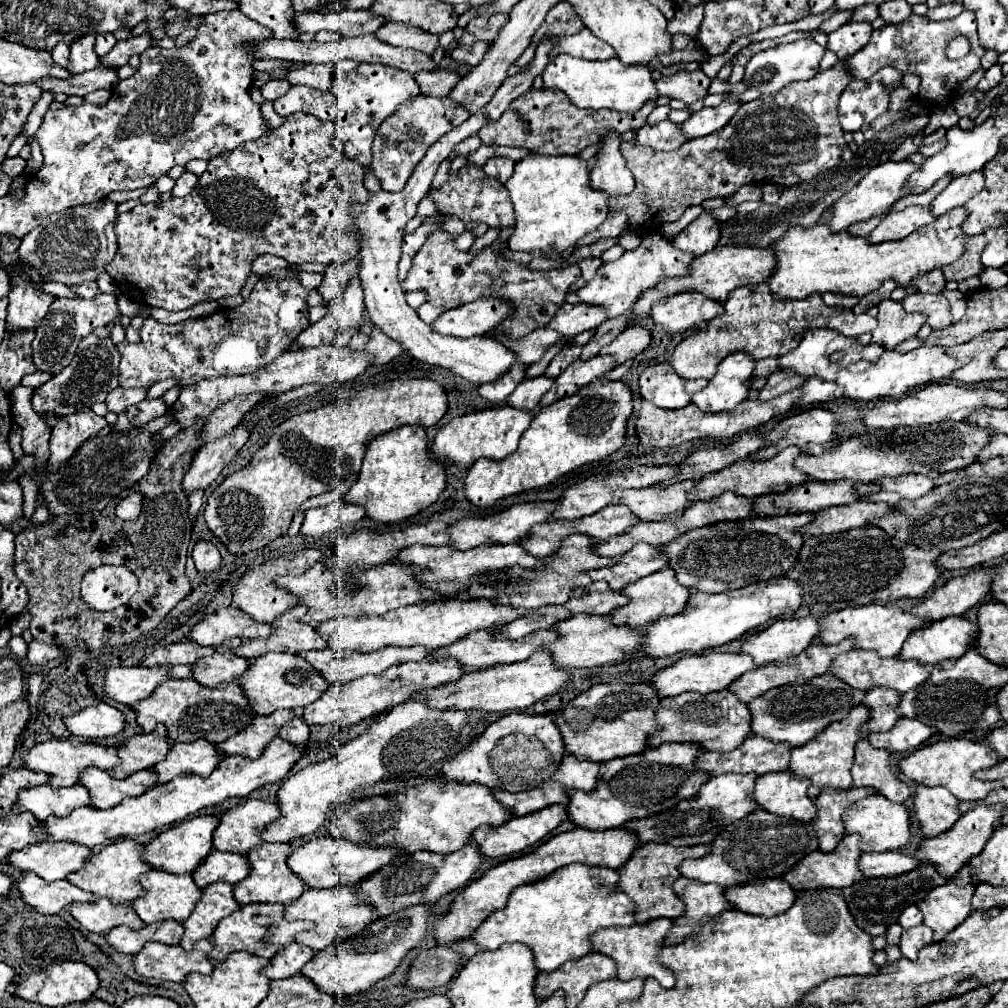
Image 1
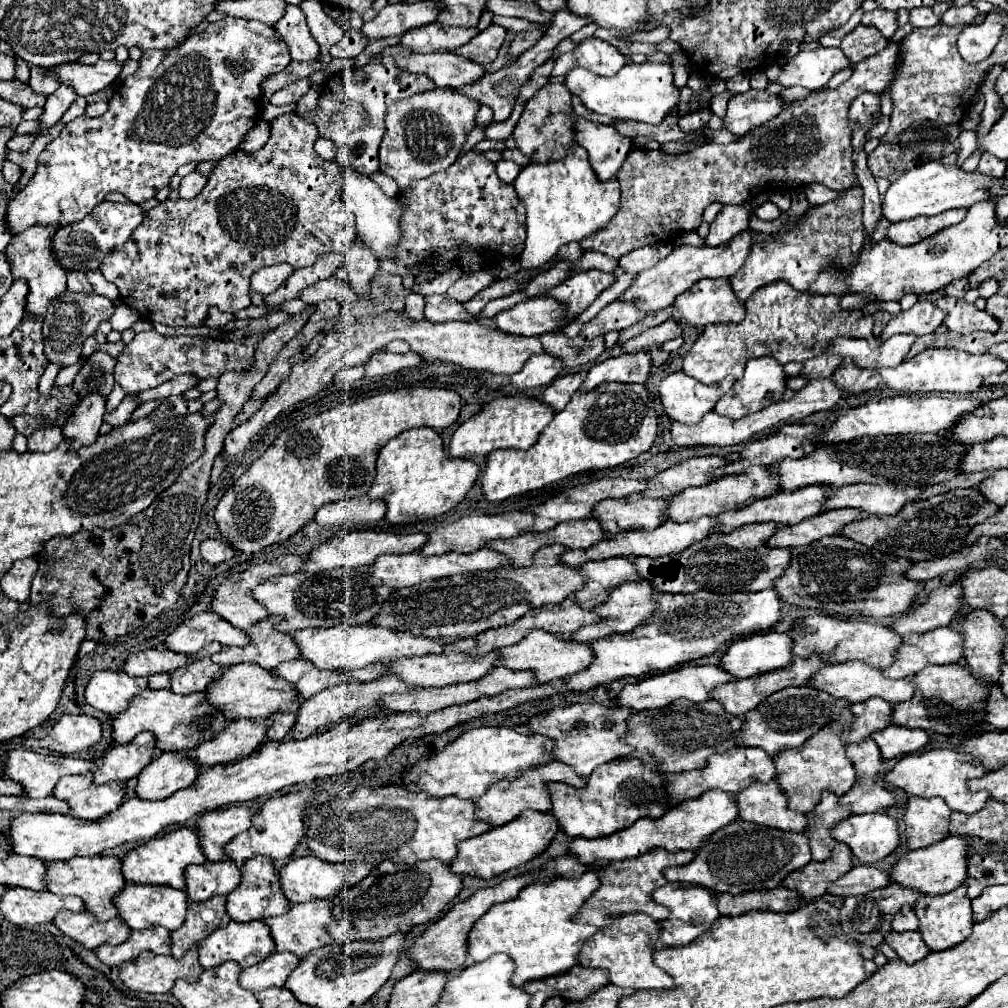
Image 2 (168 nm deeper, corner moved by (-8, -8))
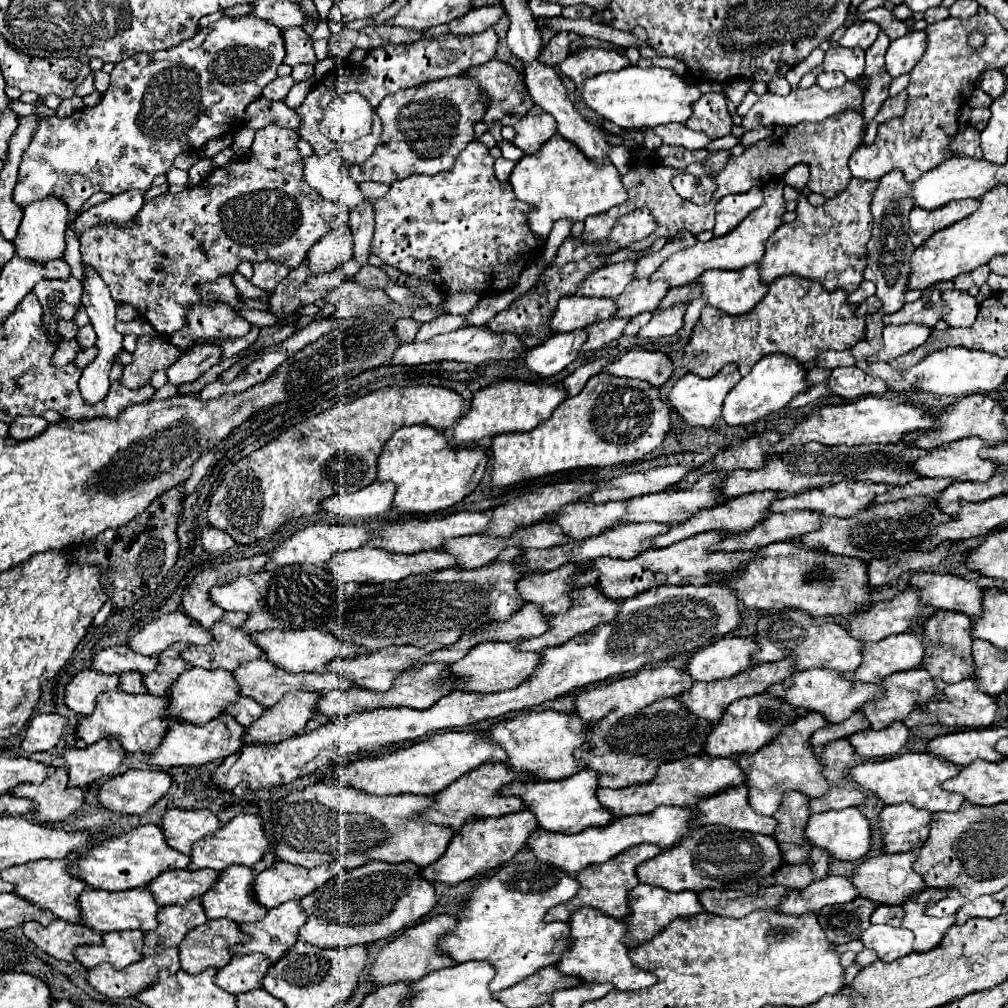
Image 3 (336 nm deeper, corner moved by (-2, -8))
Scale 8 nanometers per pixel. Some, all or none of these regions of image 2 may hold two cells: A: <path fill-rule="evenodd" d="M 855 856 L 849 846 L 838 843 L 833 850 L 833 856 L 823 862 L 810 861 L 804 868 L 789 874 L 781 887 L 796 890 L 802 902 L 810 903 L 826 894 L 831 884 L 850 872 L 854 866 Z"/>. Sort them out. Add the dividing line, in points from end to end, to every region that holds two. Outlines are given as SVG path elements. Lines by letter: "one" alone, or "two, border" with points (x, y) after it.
A: one

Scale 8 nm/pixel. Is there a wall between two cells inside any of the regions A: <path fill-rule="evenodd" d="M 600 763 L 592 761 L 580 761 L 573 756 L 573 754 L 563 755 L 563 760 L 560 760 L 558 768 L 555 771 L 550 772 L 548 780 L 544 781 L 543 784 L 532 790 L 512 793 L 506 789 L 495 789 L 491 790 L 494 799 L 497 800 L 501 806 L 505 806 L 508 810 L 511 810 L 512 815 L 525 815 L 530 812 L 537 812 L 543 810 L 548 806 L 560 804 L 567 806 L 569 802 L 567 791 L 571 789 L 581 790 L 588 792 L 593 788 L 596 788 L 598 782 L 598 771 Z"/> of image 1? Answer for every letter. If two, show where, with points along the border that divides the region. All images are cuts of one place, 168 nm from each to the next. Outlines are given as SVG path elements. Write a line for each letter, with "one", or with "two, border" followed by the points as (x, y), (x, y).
A: one

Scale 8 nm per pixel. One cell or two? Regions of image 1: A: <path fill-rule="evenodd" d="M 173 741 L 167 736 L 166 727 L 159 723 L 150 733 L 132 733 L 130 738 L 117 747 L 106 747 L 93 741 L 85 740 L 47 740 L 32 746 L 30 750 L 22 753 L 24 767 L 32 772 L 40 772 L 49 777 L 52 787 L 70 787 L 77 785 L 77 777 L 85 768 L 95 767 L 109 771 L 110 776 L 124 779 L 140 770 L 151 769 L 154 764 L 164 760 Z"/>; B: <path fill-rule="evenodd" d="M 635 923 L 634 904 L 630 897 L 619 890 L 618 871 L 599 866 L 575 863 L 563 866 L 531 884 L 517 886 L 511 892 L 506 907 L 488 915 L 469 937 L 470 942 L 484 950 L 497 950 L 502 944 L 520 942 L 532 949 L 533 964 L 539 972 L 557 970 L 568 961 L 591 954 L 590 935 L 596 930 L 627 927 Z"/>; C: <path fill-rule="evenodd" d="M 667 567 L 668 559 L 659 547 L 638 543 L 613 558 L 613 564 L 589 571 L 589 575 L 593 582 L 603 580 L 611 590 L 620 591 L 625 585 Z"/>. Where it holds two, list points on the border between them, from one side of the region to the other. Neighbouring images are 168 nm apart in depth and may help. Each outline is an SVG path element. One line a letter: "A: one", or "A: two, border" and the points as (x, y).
A: two, border (117, 747), (116, 757), (119, 761), (108, 770)
B: one
C: one

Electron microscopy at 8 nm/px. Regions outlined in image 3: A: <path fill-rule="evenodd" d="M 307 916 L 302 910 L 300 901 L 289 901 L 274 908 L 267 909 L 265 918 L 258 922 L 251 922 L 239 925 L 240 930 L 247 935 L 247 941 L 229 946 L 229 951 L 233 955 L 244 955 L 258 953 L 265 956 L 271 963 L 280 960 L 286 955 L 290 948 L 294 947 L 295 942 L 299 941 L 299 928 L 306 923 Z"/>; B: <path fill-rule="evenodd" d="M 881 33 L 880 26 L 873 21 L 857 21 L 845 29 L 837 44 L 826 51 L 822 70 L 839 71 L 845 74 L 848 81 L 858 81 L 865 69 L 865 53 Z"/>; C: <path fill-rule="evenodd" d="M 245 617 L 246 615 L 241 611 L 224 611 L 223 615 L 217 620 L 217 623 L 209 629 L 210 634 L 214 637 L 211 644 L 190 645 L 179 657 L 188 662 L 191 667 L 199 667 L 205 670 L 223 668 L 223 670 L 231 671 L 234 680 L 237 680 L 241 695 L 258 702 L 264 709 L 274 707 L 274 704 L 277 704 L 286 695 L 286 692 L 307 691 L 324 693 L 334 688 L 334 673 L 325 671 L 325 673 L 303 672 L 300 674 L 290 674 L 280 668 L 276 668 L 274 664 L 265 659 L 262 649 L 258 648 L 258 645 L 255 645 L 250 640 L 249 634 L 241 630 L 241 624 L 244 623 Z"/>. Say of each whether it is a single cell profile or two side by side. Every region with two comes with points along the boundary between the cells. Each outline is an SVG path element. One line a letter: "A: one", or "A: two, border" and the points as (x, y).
A: one
B: two, border (836, 45), (839, 44), (845, 47), (859, 46), (866, 51)
C: two, border (263, 657), (240, 663), (231, 671)

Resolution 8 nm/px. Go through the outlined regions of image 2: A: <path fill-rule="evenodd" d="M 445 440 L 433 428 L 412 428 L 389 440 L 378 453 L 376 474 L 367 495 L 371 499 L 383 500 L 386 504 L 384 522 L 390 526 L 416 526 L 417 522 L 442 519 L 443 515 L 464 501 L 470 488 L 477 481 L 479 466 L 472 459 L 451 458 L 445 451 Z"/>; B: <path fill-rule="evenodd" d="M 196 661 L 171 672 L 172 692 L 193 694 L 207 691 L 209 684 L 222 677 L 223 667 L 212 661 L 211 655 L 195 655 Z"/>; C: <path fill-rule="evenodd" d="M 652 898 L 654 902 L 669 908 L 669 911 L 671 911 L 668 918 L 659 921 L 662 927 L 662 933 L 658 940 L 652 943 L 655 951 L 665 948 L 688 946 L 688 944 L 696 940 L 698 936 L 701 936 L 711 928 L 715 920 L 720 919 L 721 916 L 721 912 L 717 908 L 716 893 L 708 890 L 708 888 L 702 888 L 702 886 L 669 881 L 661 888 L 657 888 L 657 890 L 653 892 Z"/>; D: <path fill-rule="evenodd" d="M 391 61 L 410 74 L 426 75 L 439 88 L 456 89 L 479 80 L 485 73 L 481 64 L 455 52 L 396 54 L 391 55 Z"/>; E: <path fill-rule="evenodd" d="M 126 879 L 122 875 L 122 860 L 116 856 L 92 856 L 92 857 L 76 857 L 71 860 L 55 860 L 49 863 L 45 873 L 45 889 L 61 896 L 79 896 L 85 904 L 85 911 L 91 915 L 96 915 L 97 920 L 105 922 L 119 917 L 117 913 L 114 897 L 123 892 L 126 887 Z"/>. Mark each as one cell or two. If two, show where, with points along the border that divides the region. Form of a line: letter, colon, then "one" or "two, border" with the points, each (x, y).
A: one
B: one
C: one
D: one
E: one

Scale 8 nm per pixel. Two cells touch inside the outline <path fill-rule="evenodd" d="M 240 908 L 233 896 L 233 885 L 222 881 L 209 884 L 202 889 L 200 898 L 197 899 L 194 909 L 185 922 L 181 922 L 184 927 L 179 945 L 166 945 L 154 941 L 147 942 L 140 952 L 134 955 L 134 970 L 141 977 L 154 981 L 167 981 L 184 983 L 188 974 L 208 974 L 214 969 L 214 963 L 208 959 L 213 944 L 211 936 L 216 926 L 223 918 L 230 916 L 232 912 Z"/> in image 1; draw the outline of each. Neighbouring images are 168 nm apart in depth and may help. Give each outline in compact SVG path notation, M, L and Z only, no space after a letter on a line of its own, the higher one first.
M222 881L209 884L202 889L194 909L185 922L179 945L189 952L196 941L211 939L216 926L223 918L240 908L233 896L233 885Z
M211 939L196 941L189 952L180 945L147 942L134 955L134 970L141 977L154 981L184 983L188 974L208 974L214 963L208 959L213 944Z

